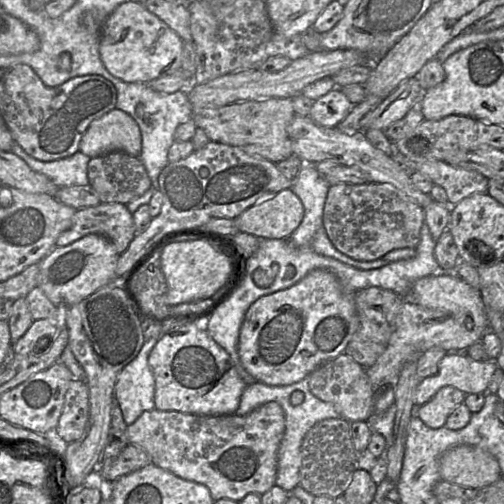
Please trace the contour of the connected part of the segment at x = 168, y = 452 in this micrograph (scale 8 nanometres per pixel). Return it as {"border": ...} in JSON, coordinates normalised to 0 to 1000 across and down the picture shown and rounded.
{"border":[[[544,796],[530,798],[508,812],[500,813],[488,823],[383,823],[373,819],[361,819],[353,815],[319,815],[304,812],[300,815],[284,817],[278,827],[252,847],[252,869],[258,881],[280,887],[298,907],[302,921],[331,933],[345,942],[373,954],[389,956],[407,962],[419,980],[425,994],[437,990],[458,990],[468,996],[476,996],[488,982],[496,978],[508,978],[522,982],[534,974],[544,962],[548,962],[548,944],[552,931],[552,893],[558,873],[565,857],[565,821],[560,808]]]}

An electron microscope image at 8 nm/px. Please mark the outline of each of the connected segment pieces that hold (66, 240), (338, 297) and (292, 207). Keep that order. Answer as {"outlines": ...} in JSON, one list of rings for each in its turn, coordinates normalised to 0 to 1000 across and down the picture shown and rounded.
{"outlines":[[[[200,403],[157,415],[145,429],[141,450],[111,476],[111,490],[133,488],[175,464],[212,472],[242,506],[270,468],[264,425],[240,403]]],[[[627,534],[585,565],[520,587],[494,609],[476,651],[472,704],[510,758],[575,764],[681,702],[710,651],[702,581],[687,579],[661,542]]],[[[573,373],[498,409],[464,438],[476,460],[514,474],[571,474],[595,446],[601,429],[601,405]]]]}

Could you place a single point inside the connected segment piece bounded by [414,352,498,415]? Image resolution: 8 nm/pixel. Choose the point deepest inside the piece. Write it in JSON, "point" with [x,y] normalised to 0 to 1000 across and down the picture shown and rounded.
{"point":[905,732]}

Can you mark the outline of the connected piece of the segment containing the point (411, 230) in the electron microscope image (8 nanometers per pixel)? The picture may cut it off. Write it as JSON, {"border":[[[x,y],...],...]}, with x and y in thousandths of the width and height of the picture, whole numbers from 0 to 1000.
{"border":[[[776,365],[657,367],[641,423],[641,448],[665,492],[714,518],[754,514],[782,494],[825,494],[841,442],[841,413]]]}

